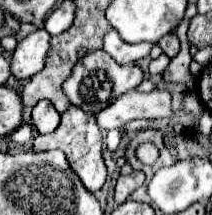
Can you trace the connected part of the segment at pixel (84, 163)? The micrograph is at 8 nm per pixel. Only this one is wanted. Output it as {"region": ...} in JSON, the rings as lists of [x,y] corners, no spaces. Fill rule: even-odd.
{"region":[[[71,105],[63,113],[61,125],[53,133],[37,135],[35,141],[33,141],[33,151],[35,153],[43,153],[43,151],[49,151],[49,149],[61,149],[67,155],[69,167],[79,175],[81,183],[91,193],[101,189],[105,179],[107,179],[107,169],[105,169],[105,163],[103,163],[103,157],[101,157],[101,147],[103,147],[103,137],[101,137],[101,131],[99,131],[95,115],[87,115],[85,111],[81,111],[75,105]]]}

